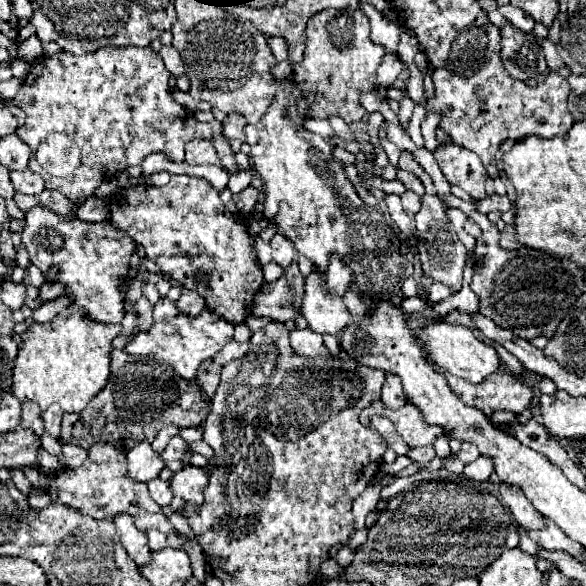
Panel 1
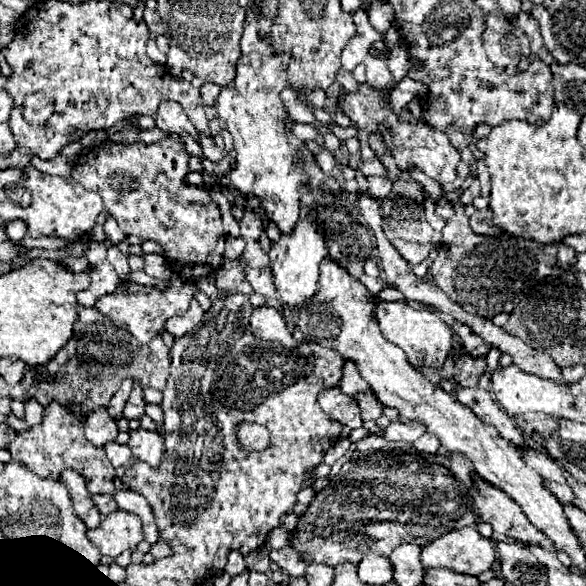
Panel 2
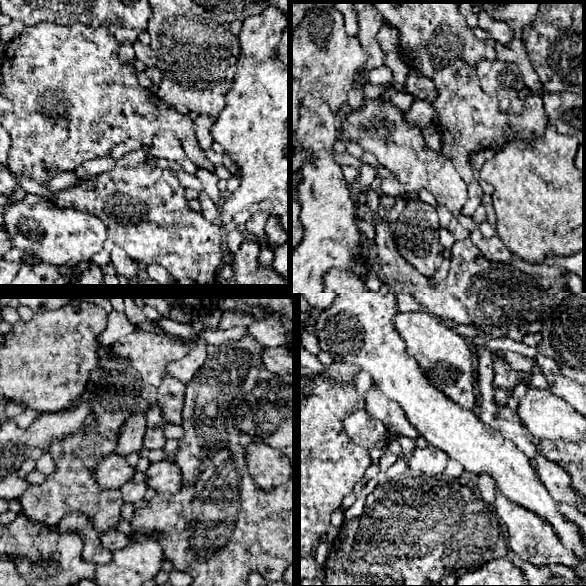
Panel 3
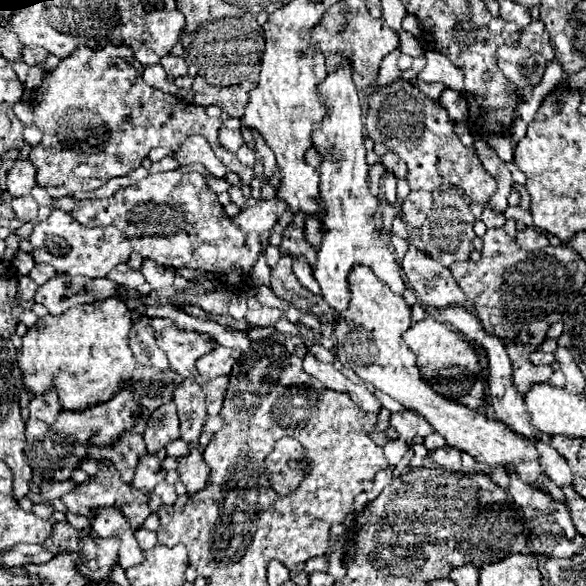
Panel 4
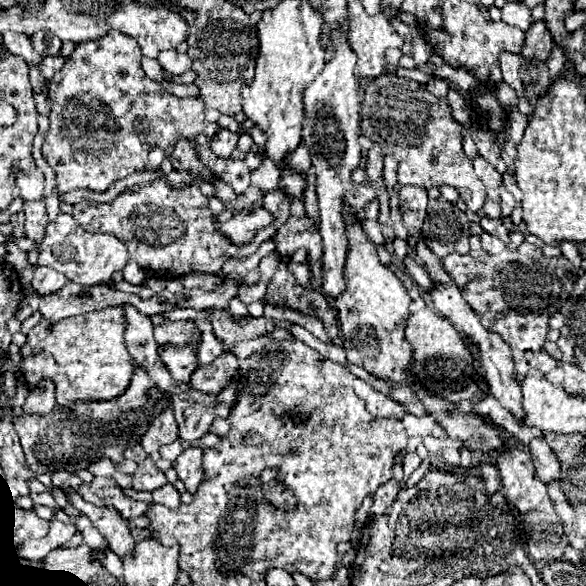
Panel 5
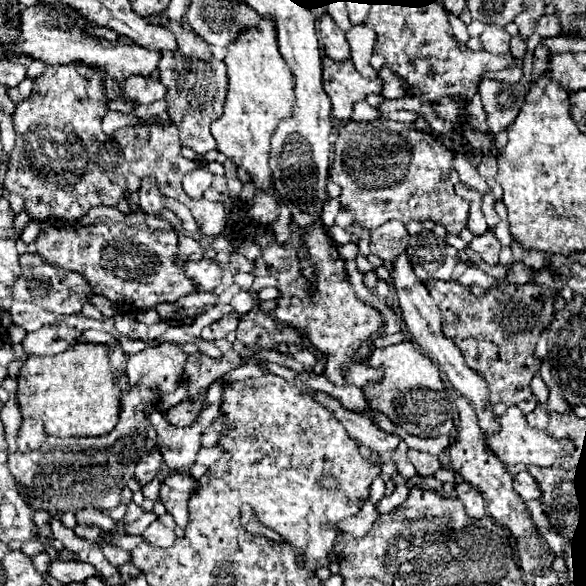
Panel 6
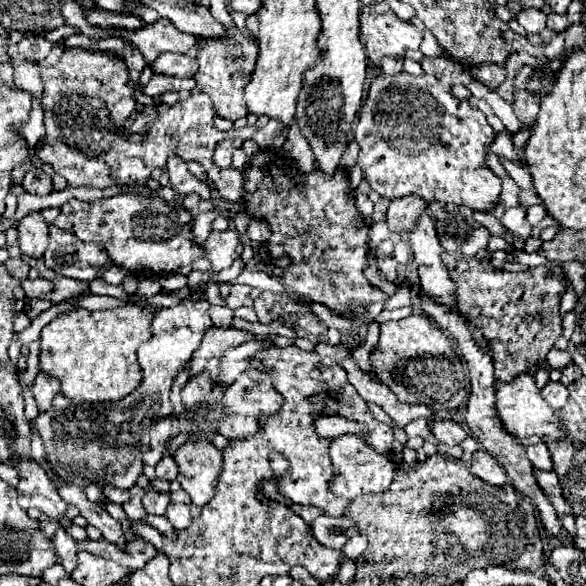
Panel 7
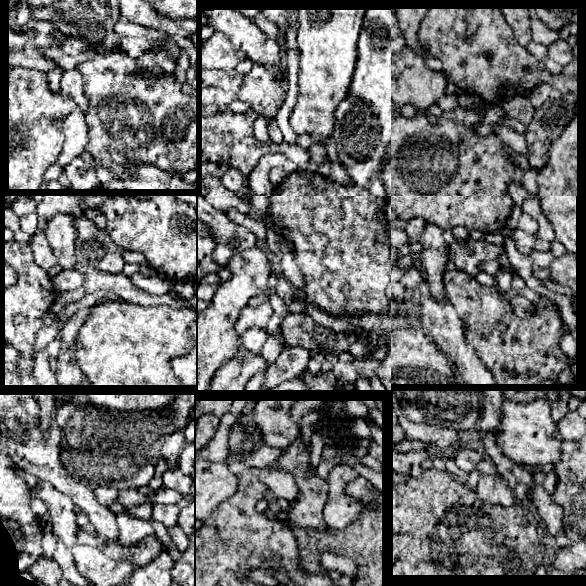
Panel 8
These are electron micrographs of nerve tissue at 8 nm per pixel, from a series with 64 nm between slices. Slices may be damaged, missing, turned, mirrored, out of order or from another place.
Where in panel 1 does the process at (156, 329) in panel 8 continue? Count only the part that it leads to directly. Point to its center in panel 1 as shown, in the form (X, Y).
(67, 362)

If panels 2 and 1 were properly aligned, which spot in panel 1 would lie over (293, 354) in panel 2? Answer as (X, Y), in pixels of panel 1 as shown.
(336, 377)

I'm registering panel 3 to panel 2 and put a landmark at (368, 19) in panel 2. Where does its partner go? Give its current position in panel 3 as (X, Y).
(374, 46)

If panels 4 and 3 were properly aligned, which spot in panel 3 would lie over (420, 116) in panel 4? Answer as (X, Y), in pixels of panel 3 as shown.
(396, 124)

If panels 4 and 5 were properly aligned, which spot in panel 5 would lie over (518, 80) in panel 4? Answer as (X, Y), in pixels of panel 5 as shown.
(517, 85)

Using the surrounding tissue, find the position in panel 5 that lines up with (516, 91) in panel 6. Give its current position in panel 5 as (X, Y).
(540, 69)

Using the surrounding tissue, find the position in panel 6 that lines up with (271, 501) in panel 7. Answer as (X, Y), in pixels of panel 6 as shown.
(254, 526)

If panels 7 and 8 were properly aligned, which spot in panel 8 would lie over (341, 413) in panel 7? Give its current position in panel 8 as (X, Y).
(344, 445)

